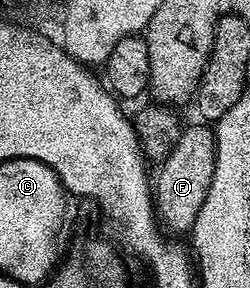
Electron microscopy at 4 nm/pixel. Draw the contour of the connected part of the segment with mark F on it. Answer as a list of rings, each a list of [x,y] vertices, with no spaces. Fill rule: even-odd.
[[[196,122],[193,128],[185,127],[170,150],[170,154],[164,157],[159,165],[160,173],[157,176],[155,173],[154,176],[156,214],[159,223],[169,233],[191,233],[198,218],[198,210],[202,210],[202,202],[206,202],[215,165],[216,138],[213,129],[200,122]]]

